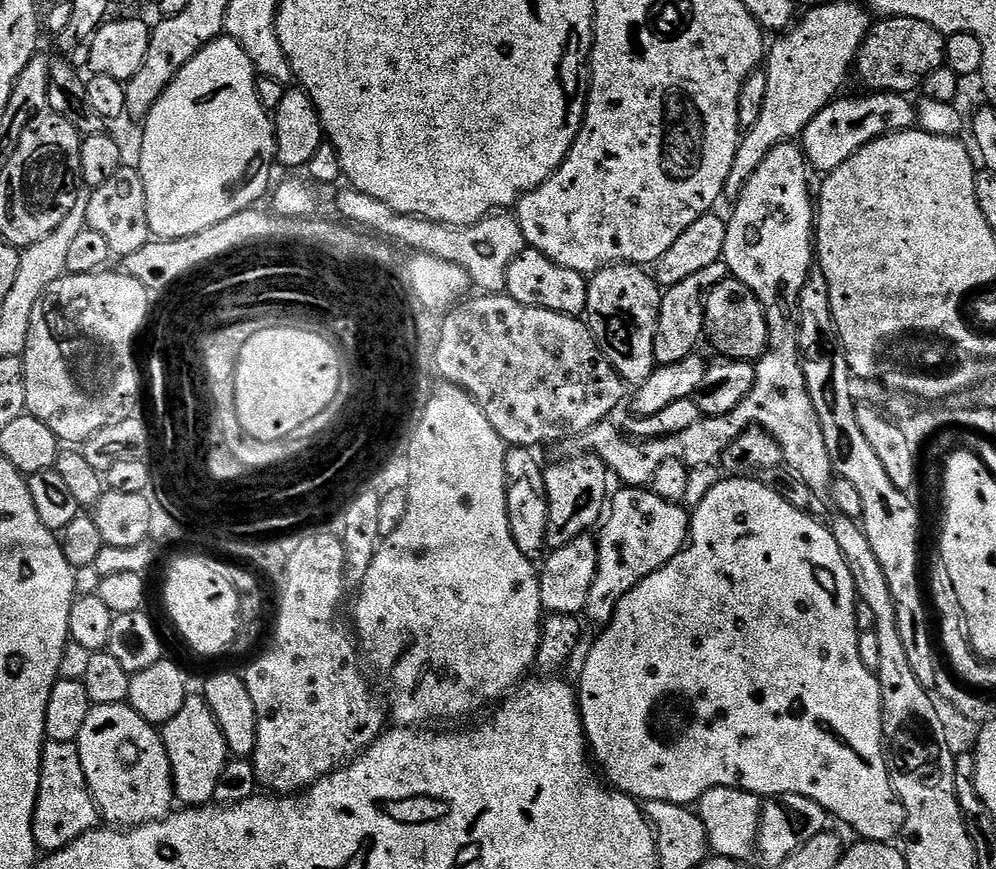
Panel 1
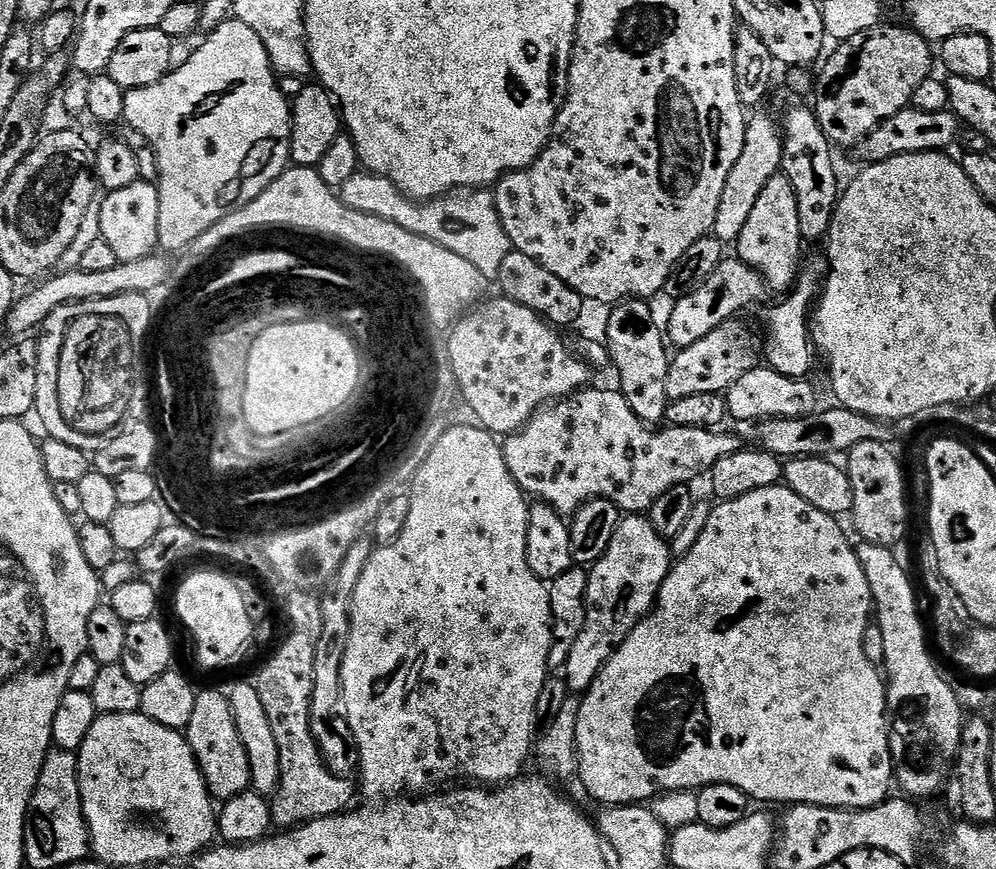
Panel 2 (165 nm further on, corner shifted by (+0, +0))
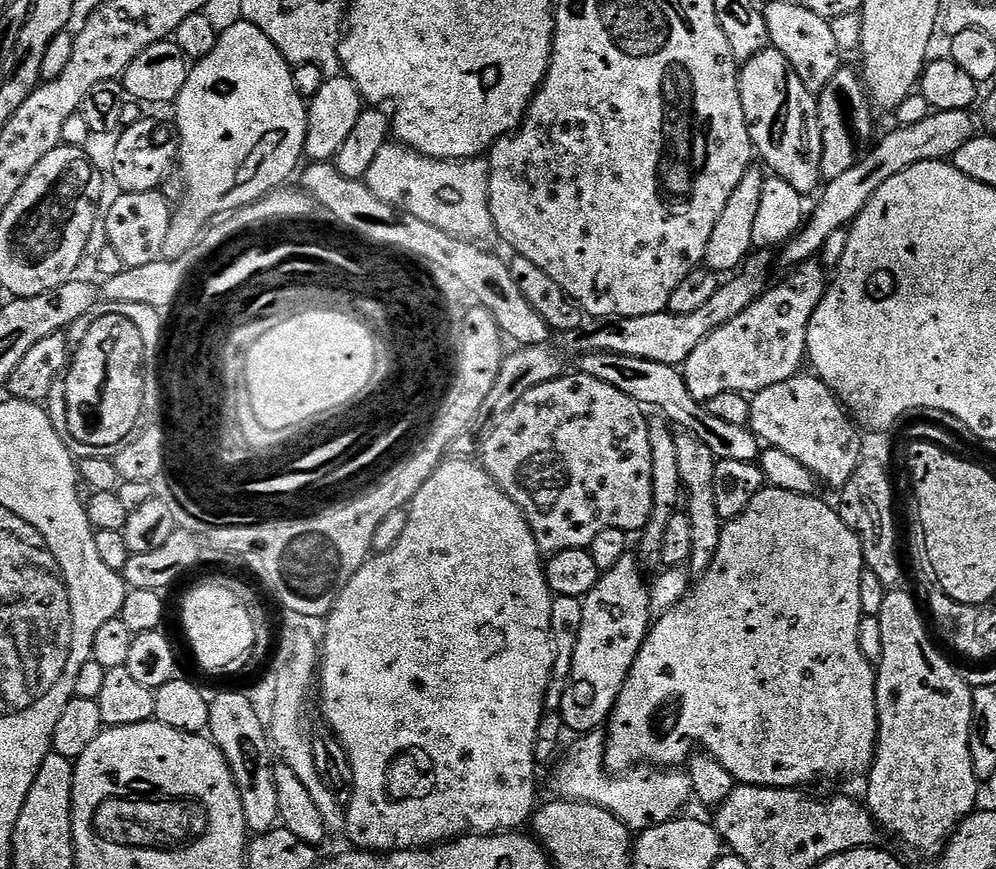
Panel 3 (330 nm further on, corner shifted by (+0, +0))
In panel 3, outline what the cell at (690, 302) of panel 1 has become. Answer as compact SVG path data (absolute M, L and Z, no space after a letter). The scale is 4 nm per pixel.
M967 108L945 112L933 111L926 118L922 118L922 122L914 122L914 126L893 127L893 132L886 133L880 141L877 139L861 155L859 162L850 166L850 170L846 170L846 174L841 174L839 178L827 181L823 185L824 201L813 212L811 209L802 231L788 241L783 249L785 262L792 264L791 266L799 266L805 260L813 259L820 254L830 234L847 229L852 221L858 218L858 214L862 214L866 202L874 198L874 190L890 182L894 174L902 174L902 170L918 162L947 161L951 158L963 144L970 142L972 136L977 135L978 120L977 117L975 120L972 114Z

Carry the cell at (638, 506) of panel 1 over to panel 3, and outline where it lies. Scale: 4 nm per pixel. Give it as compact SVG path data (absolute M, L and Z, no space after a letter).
M626 555L622 562L618 562L618 566L601 575L598 586L594 586L594 590L590 590L590 594L582 601L582 630L578 630L578 646L574 646L572 672L568 675L566 694L562 694L562 706L559 710L569 733L597 731L601 726L607 725L608 717L612 715L618 694L630 674L630 666L634 666L634 658L638 658L638 650L644 645L644 639L648 637L654 620L650 588L646 580L644 584L643 574L645 575L637 557Z

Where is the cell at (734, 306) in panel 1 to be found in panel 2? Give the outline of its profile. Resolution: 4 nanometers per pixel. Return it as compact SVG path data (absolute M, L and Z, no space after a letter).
M812 254L808 257L808 255L801 261L801 267L800 271L797 273L797 281L794 285L794 289L792 293L789 293L784 299L786 299L781 306L776 306L769 310L768 312L768 328L767 330L764 330L764 360L765 363L772 367L773 370L776 373L785 374L787 377L794 378L795 380L801 380L805 379L810 373L808 373L812 368L812 352L814 356L814 348L811 343L811 329L810 329L810 313L813 307L813 304L815 303L815 300L817 299L817 296L819 295L819 292L821 291L822 285L824 280L827 279L828 275L828 260L827 257L823 254Z

